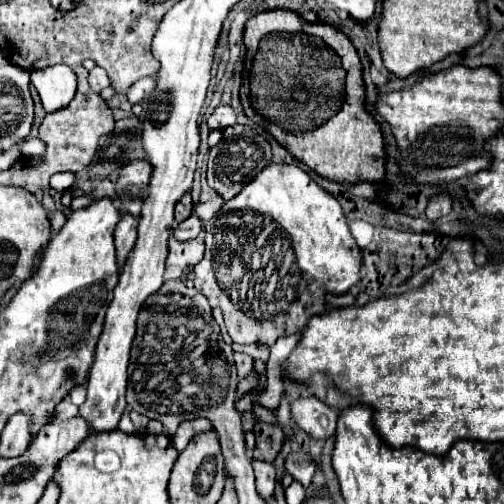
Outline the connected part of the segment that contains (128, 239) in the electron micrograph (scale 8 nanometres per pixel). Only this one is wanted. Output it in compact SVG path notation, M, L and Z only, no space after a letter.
M124 214L116 226L114 240L116 240L116 252L118 252L118 266L124 266L130 250L136 244L136 226L138 226L138 220L130 214Z

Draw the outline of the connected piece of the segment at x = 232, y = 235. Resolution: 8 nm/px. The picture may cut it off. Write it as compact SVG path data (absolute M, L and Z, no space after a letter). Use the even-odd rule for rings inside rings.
M276 162L266 166L254 182L246 184L236 198L226 202L222 234L226 234L226 246L206 246L204 260L196 264L194 288L206 294L212 308L222 308L232 342L272 346L282 336L298 334L304 330L308 316L322 314L326 294L346 294L360 280L362 252L350 234L342 206L298 166ZM218 274L226 274L226 282ZM234 298L238 302L250 302L250 306L234 306Z

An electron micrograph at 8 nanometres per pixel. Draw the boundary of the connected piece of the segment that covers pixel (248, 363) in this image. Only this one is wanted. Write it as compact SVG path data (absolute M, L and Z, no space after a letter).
M234 352L234 364L236 364L236 368L238 368L238 376L240 376L240 378L246 378L246 376L252 372L252 362L254 362L254 360L252 360L250 356Z

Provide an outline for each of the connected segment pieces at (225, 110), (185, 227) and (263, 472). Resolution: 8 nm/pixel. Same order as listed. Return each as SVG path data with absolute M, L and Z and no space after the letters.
M218 106L212 116L208 118L208 128L210 130L224 130L228 126L236 124L236 114L230 106Z
M192 214L190 218L186 218L186 222L180 222L174 228L174 236L178 240L192 240L200 234L200 230L202 230L202 220L196 214Z
M252 460L252 466L254 466L254 474L256 474L256 488L258 488L258 494L268 500L274 492L274 466L268 464L268 462L260 462L260 460Z

